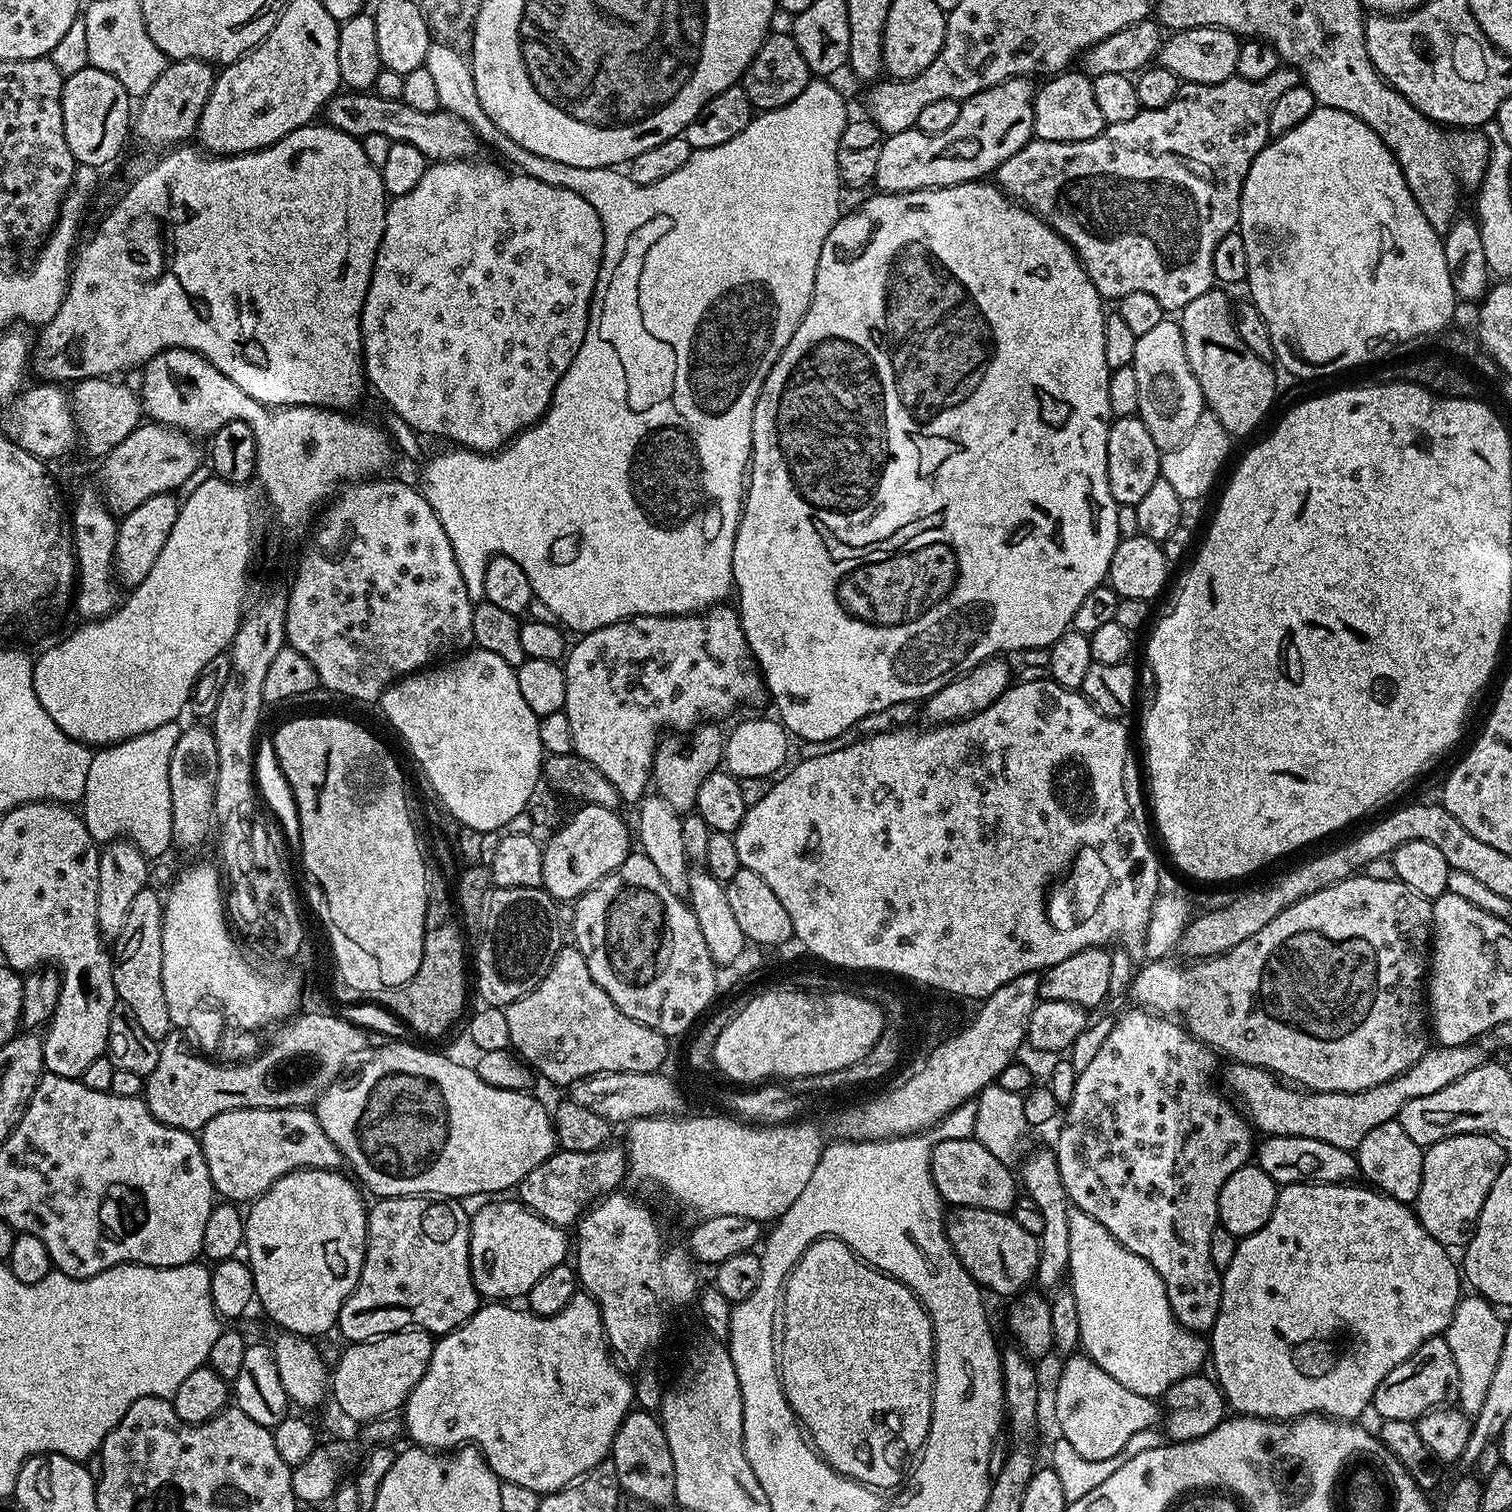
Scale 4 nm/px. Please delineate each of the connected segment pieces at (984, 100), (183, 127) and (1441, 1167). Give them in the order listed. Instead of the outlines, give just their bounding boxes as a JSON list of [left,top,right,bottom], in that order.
[[875,76,1036,192],[134,60,217,150],[1414,1132,1510,1250]]

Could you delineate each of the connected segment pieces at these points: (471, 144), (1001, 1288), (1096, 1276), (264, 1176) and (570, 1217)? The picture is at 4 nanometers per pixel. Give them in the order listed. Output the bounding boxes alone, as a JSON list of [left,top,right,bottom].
[[322,91,477,162],[946,1207,1040,1296],[1067,1206,1210,1397],[198,1107,342,1202],[518,1142,628,1230]]

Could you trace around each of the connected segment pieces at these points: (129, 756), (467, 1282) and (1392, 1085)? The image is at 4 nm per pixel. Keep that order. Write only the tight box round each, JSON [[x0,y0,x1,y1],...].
[[82,721,182,858],[338,1196,482,1342],[1224,1042,1486,1150]]

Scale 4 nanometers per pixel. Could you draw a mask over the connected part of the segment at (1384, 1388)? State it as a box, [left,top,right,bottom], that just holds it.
[1370,1336,1458,1422]

